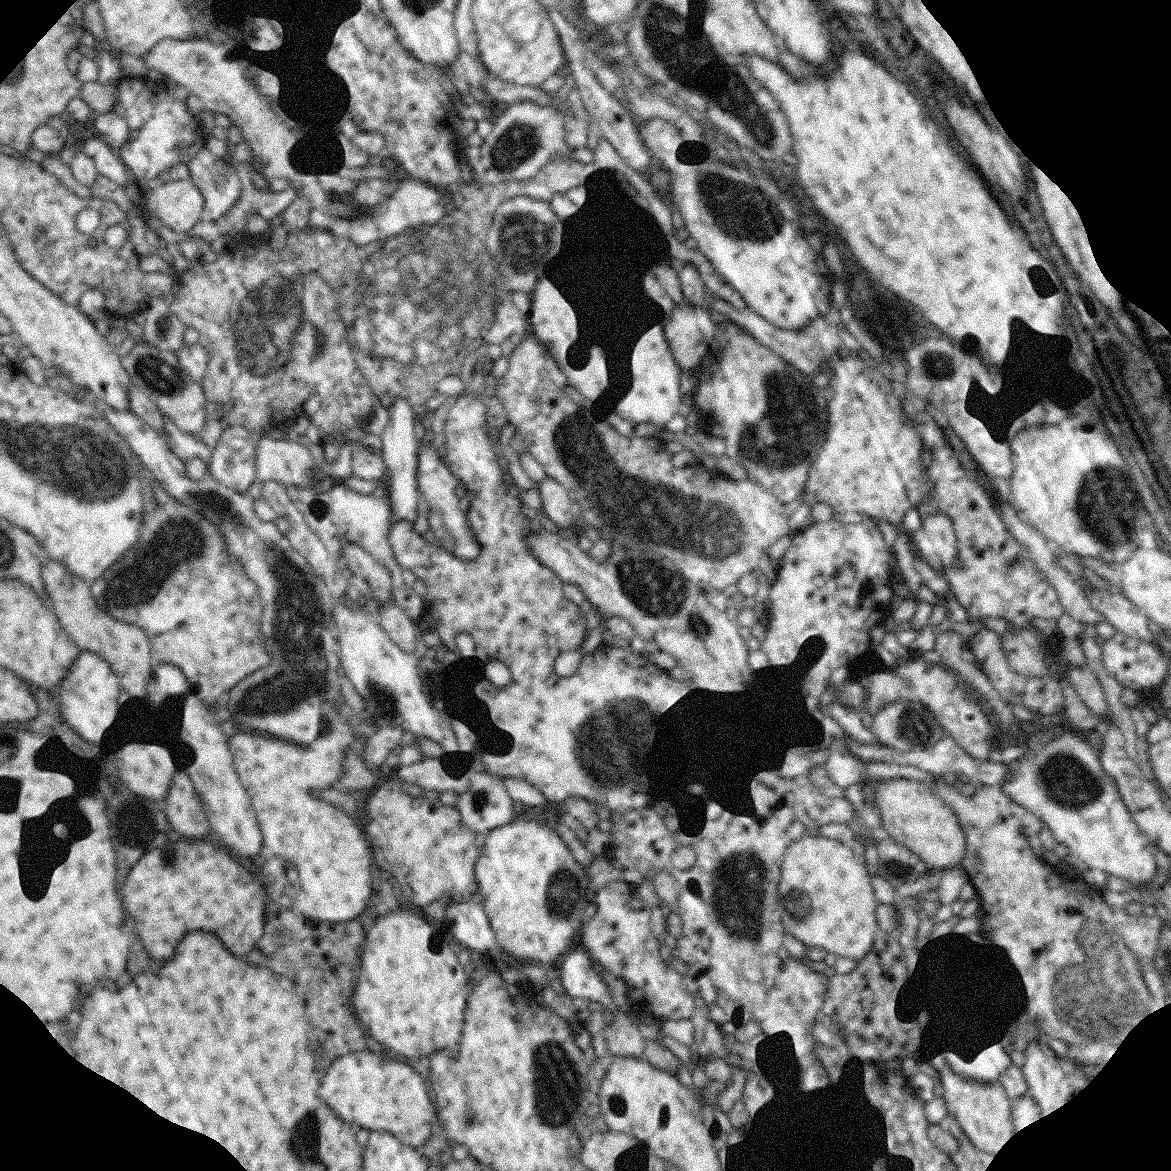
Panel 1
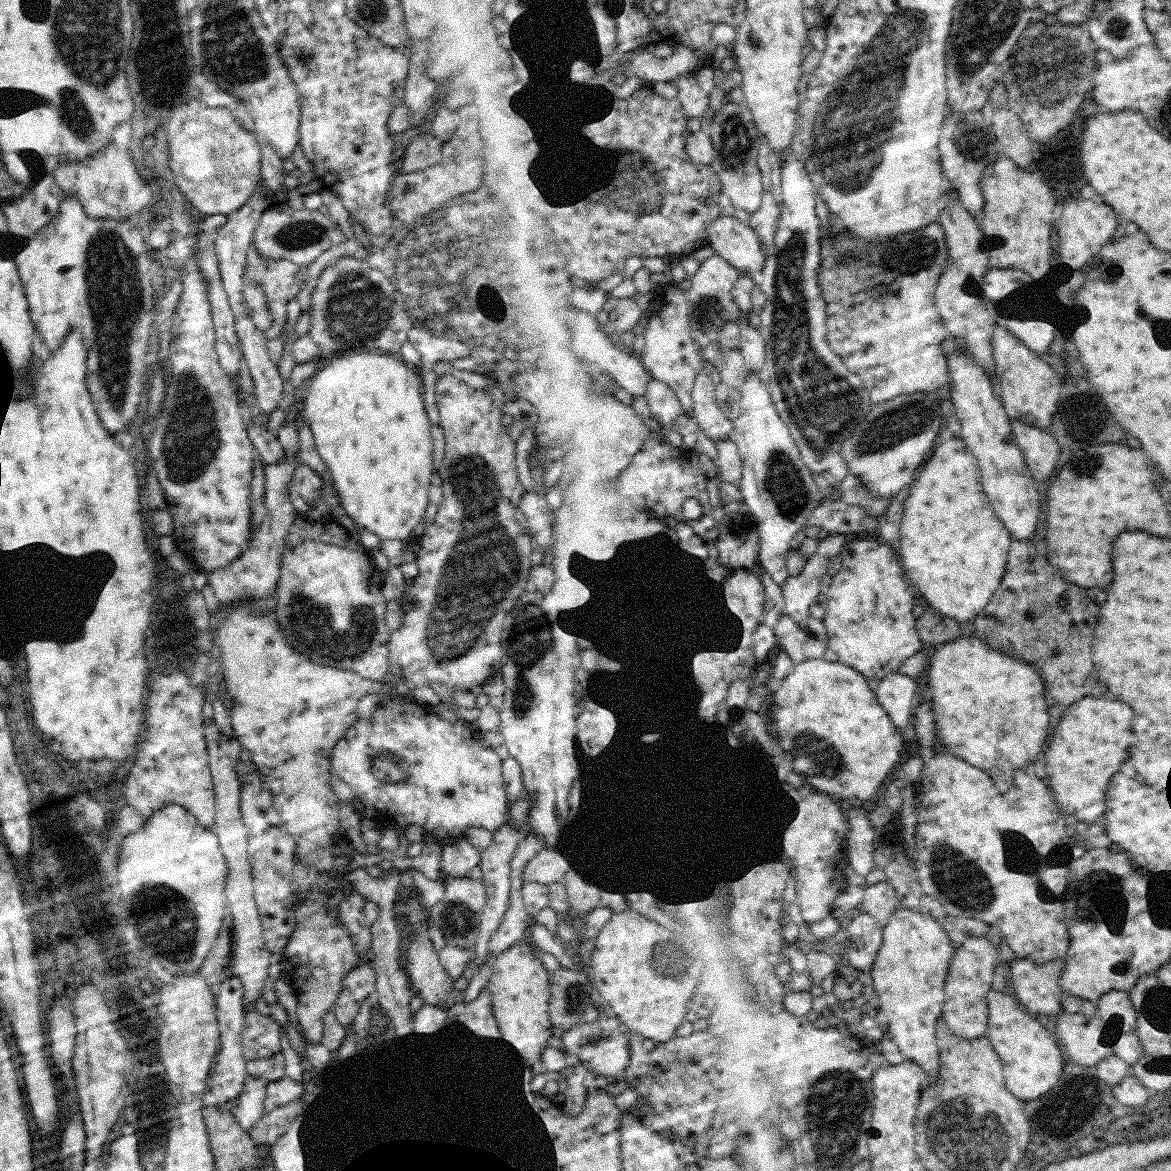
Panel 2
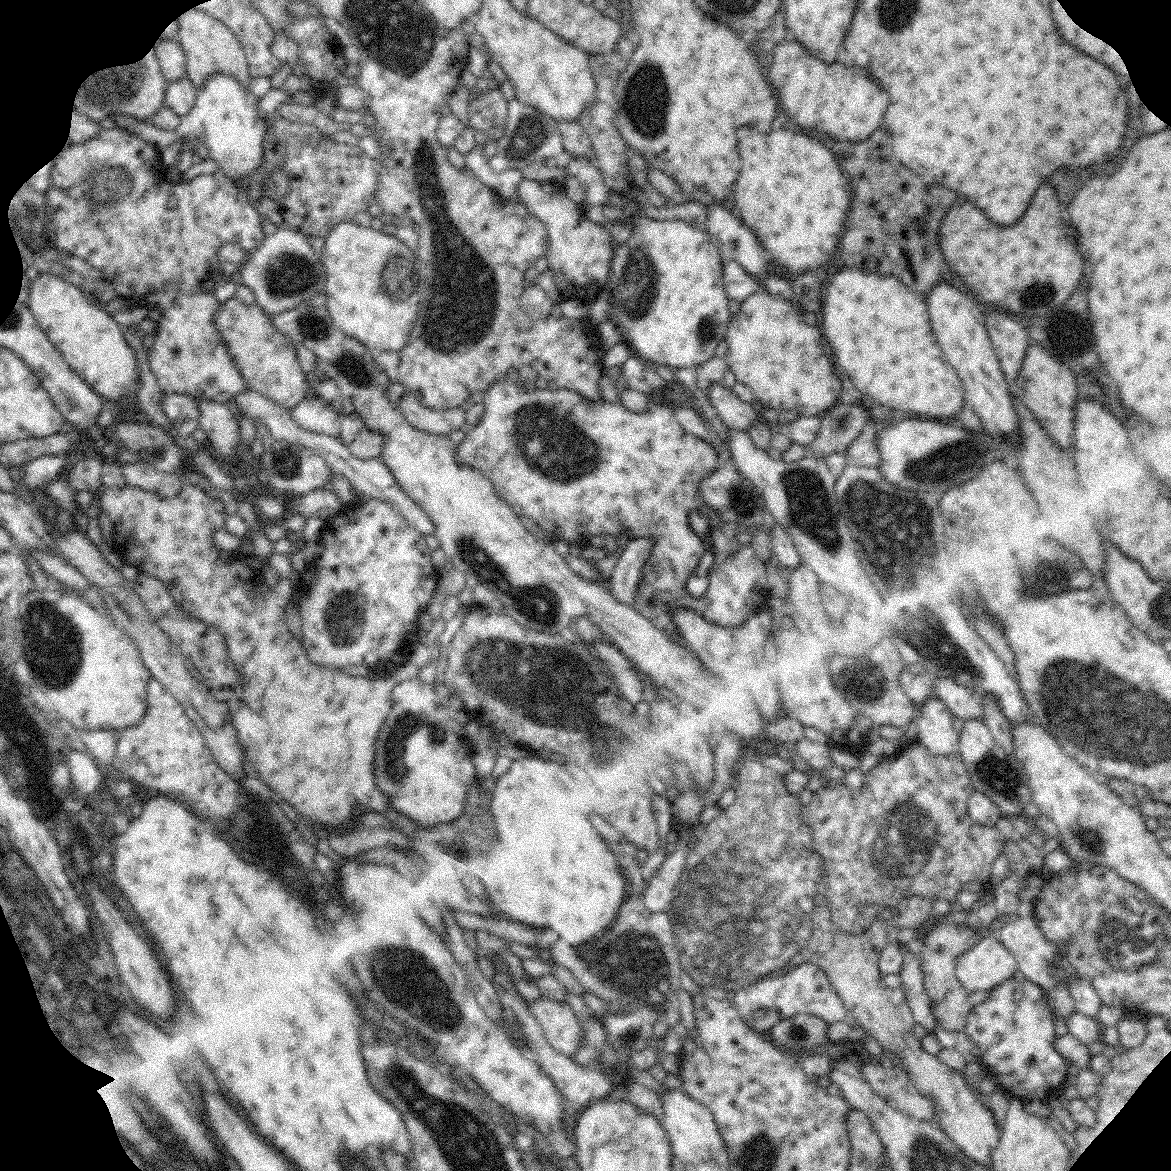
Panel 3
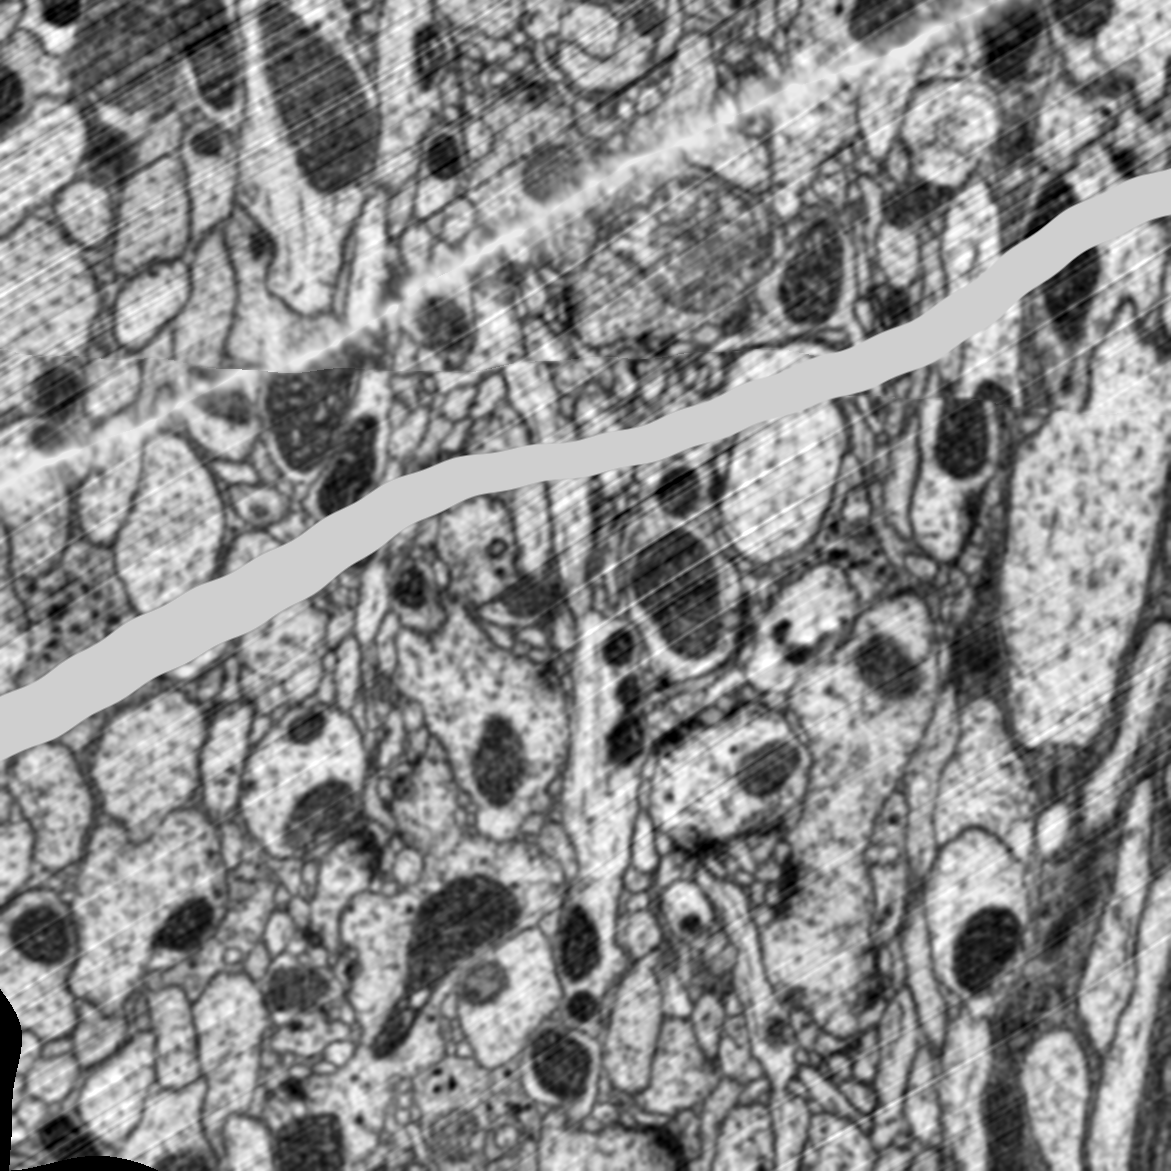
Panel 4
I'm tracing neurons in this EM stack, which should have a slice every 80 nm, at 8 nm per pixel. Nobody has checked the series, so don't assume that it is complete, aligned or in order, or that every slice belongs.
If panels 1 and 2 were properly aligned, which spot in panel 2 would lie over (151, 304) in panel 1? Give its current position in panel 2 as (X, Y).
(683, 78)

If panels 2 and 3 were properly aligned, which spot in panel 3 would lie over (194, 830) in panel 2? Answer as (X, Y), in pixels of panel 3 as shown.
(140, 694)

